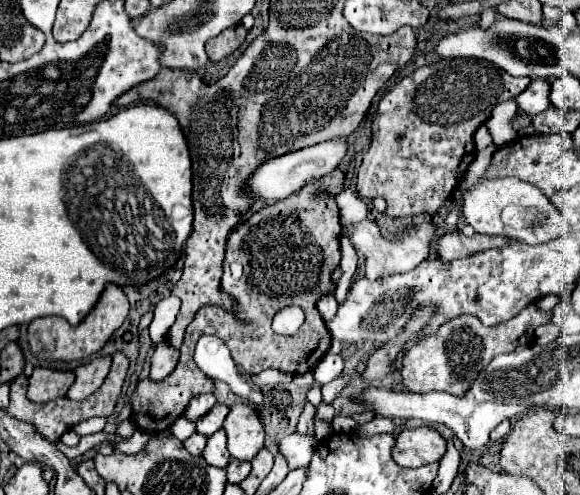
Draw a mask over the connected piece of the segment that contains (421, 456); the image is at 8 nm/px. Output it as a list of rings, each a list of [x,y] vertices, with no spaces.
[[[429,428],[403,430],[397,434],[391,454],[399,466],[417,468],[429,462],[439,462],[445,454],[445,440],[439,432]]]

